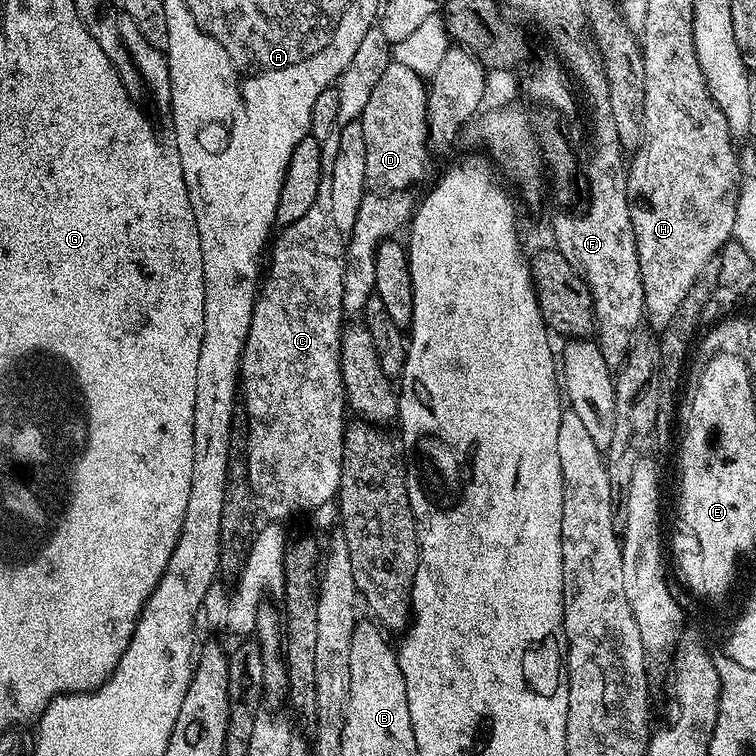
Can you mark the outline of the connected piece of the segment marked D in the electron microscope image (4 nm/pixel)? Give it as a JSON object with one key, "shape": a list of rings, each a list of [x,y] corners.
{"shape":[[[390,63],[378,80],[378,86],[374,86],[374,94],[370,94],[370,102],[366,102],[366,110],[362,110],[360,115],[360,125],[362,126],[362,134],[366,138],[366,182],[368,188],[375,190],[380,194],[387,194],[389,192],[402,192],[411,189],[411,184],[416,184],[424,176],[424,167],[428,164],[428,144],[430,145],[430,137],[428,135],[428,90],[422,76],[409,67]]]}

